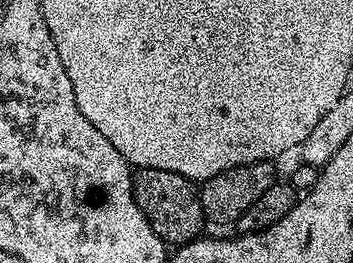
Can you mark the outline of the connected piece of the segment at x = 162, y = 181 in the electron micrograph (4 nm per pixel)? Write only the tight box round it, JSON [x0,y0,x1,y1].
[133,167,207,245]

